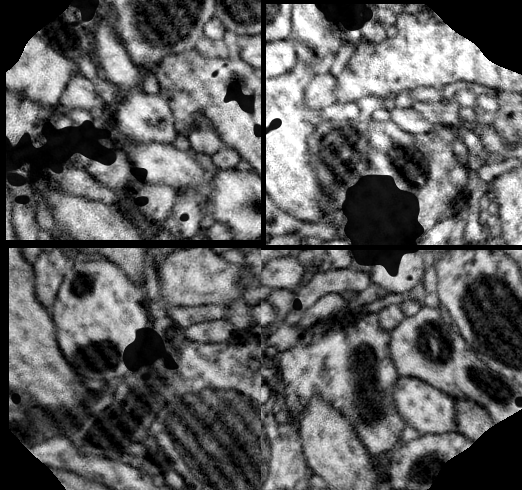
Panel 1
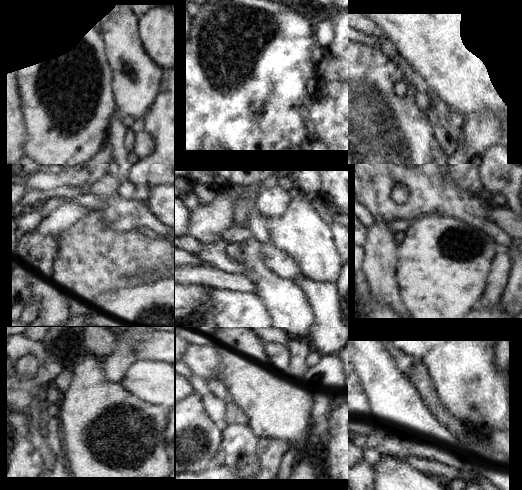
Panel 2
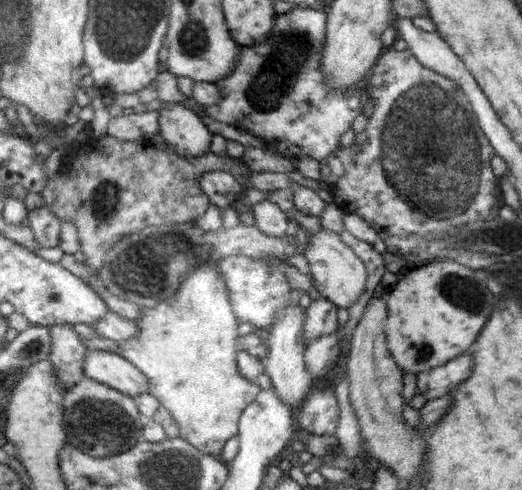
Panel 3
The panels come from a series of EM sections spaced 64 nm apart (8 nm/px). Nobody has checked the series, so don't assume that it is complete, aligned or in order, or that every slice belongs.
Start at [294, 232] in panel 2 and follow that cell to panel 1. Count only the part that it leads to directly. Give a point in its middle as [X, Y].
[191, 276]

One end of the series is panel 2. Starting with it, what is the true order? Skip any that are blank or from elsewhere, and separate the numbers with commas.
2, 3, 1

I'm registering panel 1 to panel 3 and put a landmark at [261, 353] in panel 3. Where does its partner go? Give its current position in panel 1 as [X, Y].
[208, 161]

